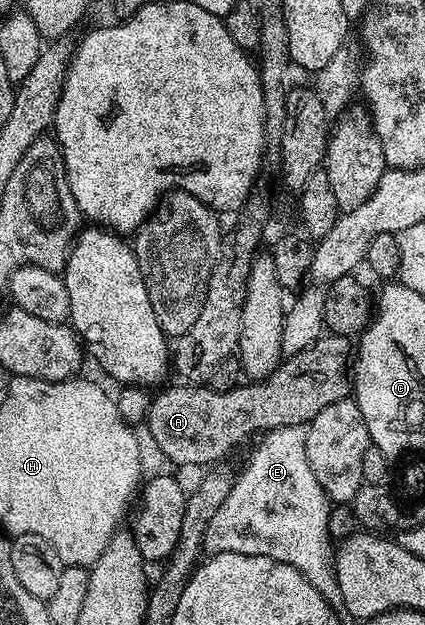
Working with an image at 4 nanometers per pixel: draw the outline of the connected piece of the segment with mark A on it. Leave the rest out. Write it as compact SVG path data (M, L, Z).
M326 333L315 344L288 355L275 373L264 380L249 380L238 384L230 391L217 391L201 384L177 384L170 390L162 389L162 394L154 393L149 403L147 427L153 442L177 466L205 466L208 462L217 464L224 454L229 453L248 434L260 435L280 426L305 426L327 404L343 400L351 394L351 359L355 350L350 339L343 335Z

